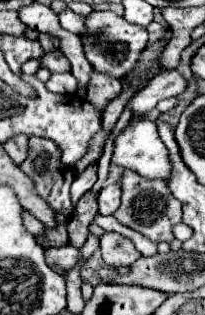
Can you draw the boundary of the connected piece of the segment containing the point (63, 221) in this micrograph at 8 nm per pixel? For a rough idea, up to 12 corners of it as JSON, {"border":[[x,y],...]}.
{"border":[[56,213],[58,225],[38,239],[48,247],[68,245],[68,217]]}

